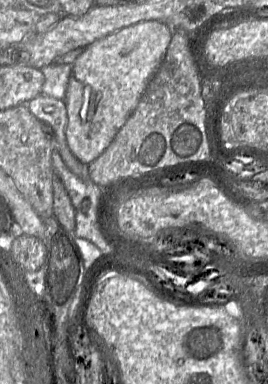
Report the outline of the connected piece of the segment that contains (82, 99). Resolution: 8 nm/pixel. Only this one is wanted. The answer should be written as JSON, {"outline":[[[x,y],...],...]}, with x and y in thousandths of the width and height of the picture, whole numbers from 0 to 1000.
{"outline":[[[582,52],[519,57],[328,117],[272,161],[239,255],[250,284],[243,352],[261,393],[302,424],[328,430],[362,414],[504,289],[616,148],[646,86],[649,78],[619,57]]]}

